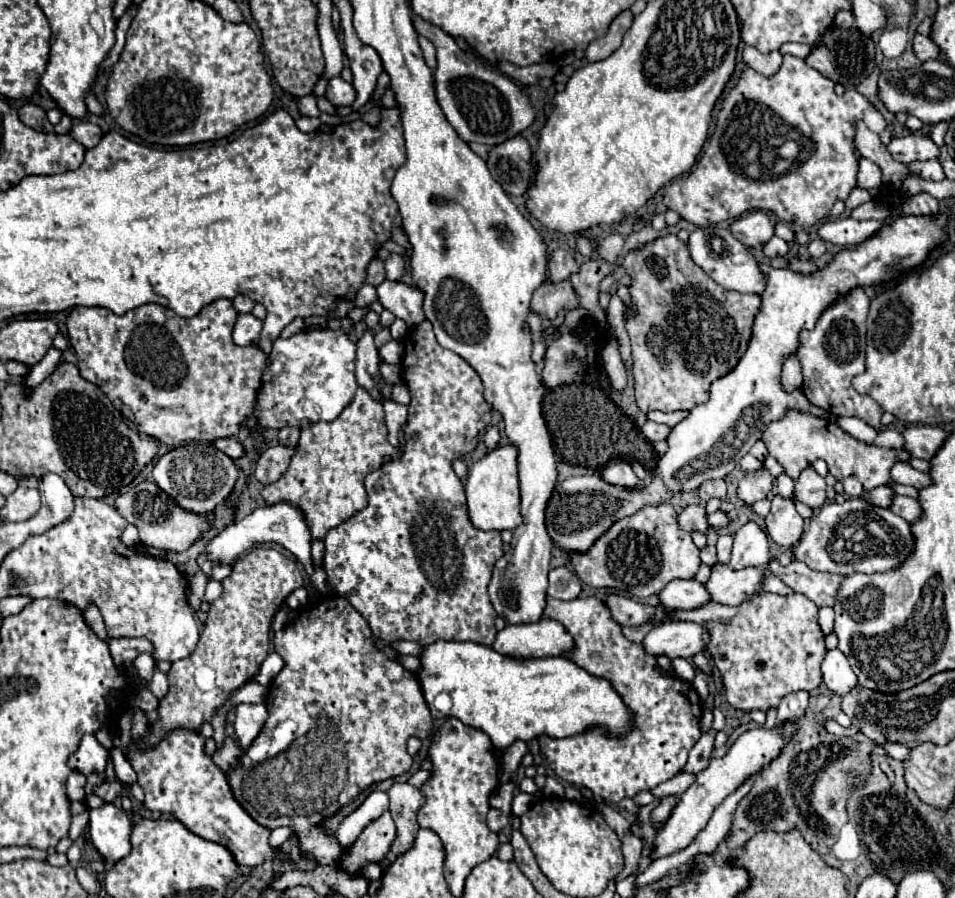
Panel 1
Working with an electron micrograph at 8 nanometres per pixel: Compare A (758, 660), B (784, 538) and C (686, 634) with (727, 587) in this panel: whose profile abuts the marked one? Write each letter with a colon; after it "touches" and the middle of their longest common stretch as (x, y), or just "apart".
A: touches (738, 603)
B: apart
C: apart

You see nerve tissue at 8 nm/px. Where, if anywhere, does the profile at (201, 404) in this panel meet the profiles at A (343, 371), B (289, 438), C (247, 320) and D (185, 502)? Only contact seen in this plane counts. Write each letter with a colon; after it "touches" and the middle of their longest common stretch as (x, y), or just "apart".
A: touches (255, 391)
B: apart
C: touches (233, 340)
D: touches (192, 442)

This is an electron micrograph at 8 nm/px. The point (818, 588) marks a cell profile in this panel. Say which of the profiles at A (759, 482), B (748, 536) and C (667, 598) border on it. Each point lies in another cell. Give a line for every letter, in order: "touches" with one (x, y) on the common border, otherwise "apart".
A: apart
B: touches (767, 563)
C: apart

